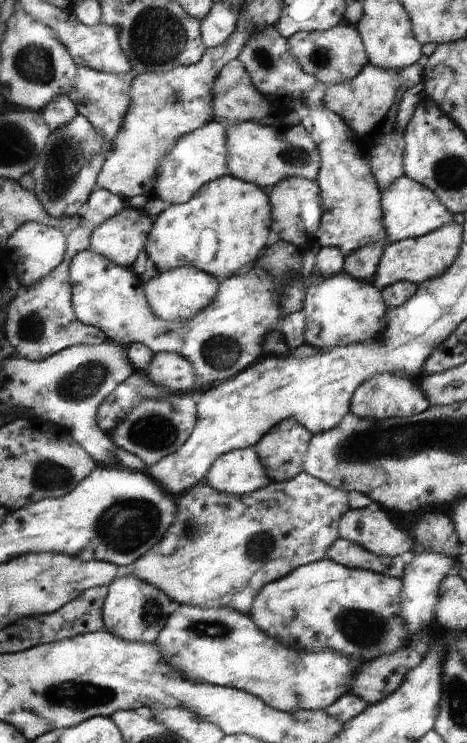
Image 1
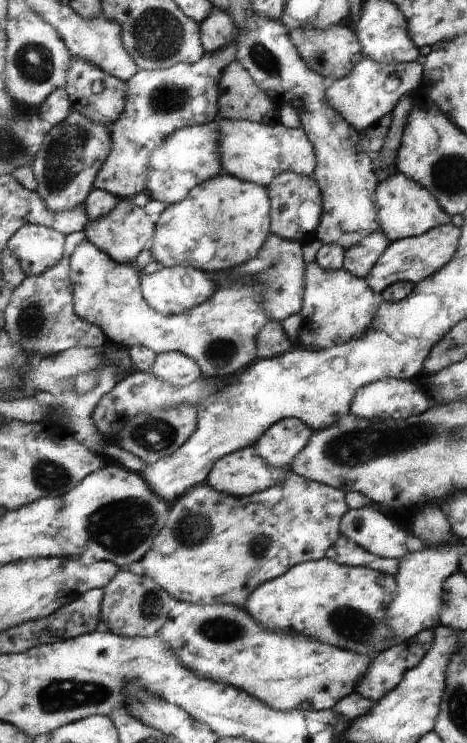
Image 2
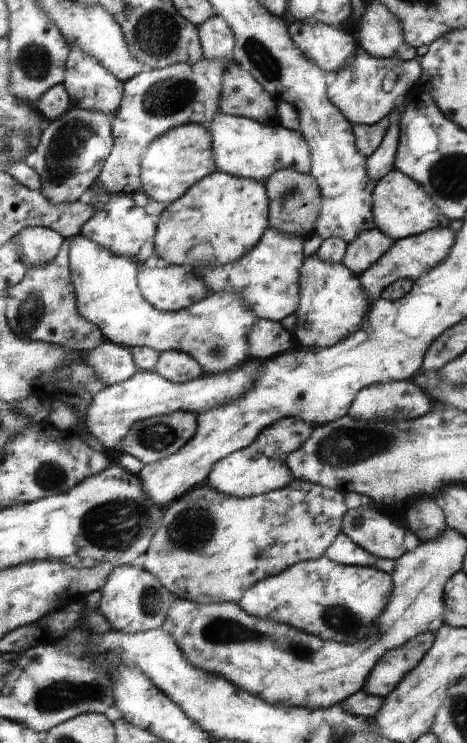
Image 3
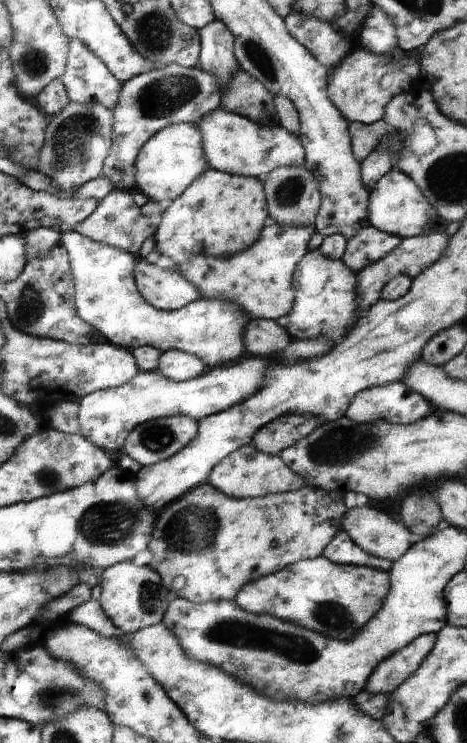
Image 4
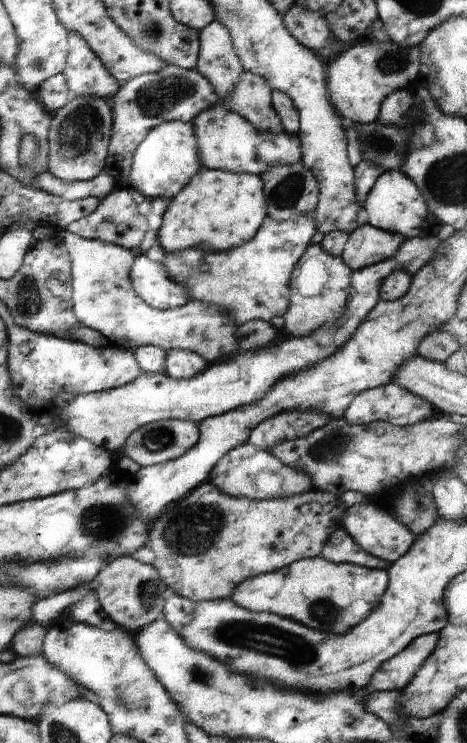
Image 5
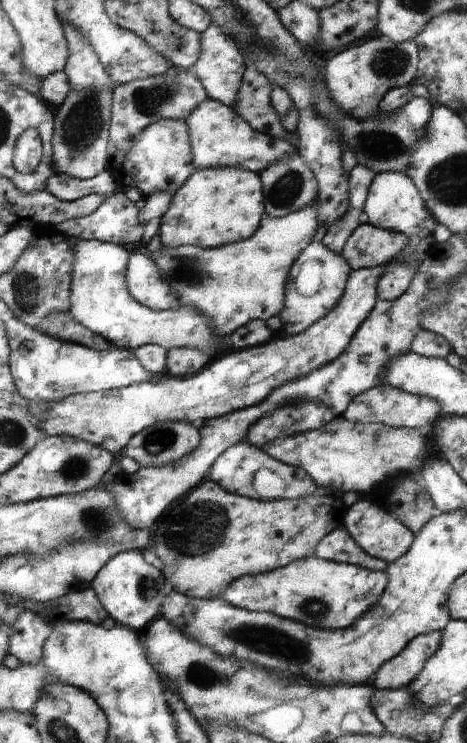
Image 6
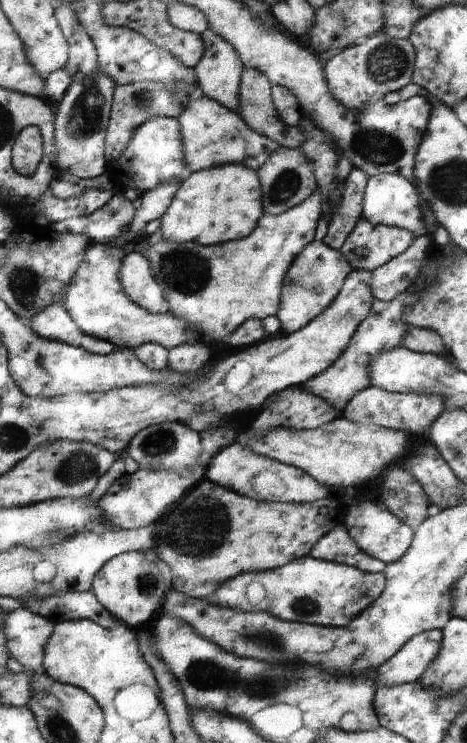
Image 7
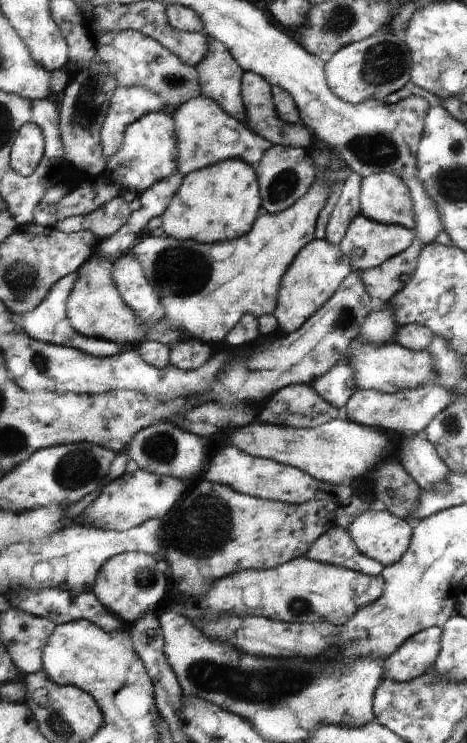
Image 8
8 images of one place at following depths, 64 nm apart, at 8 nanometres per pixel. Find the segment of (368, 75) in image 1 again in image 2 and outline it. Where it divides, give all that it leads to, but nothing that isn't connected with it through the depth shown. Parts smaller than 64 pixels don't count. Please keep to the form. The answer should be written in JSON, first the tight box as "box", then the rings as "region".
{"box":[328,58,424,131],"region":[[[362,58],[348,76],[331,82],[328,99],[329,104],[357,131],[374,126],[388,112],[392,112],[401,102],[406,92],[413,91],[422,82],[424,66],[418,61],[405,64],[384,64],[370,58]]]}

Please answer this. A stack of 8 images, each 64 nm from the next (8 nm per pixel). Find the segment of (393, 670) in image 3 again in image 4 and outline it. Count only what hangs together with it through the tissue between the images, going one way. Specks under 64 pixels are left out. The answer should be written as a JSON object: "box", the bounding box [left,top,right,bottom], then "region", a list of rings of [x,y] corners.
{"box":[364,634,437,695],"region":[[[437,634],[418,636],[413,643],[402,648],[397,654],[390,656],[369,677],[364,694],[393,695],[429,656],[437,640]]]}

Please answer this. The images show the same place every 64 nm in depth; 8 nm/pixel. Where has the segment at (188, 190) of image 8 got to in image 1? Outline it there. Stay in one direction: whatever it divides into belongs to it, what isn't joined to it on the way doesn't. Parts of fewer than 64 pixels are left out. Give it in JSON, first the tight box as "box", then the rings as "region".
{"box":[146,174,270,280],"region":[[[233,174],[224,176],[220,180],[206,184],[190,202],[172,205],[161,214],[155,221],[146,250],[156,262],[160,273],[193,265],[194,262],[198,262],[200,256],[214,256],[218,270],[214,270],[213,274],[220,280],[232,278],[234,274],[240,274],[240,270],[246,273],[260,258],[260,250],[266,248],[270,236],[270,203],[261,185],[256,186]]]}

